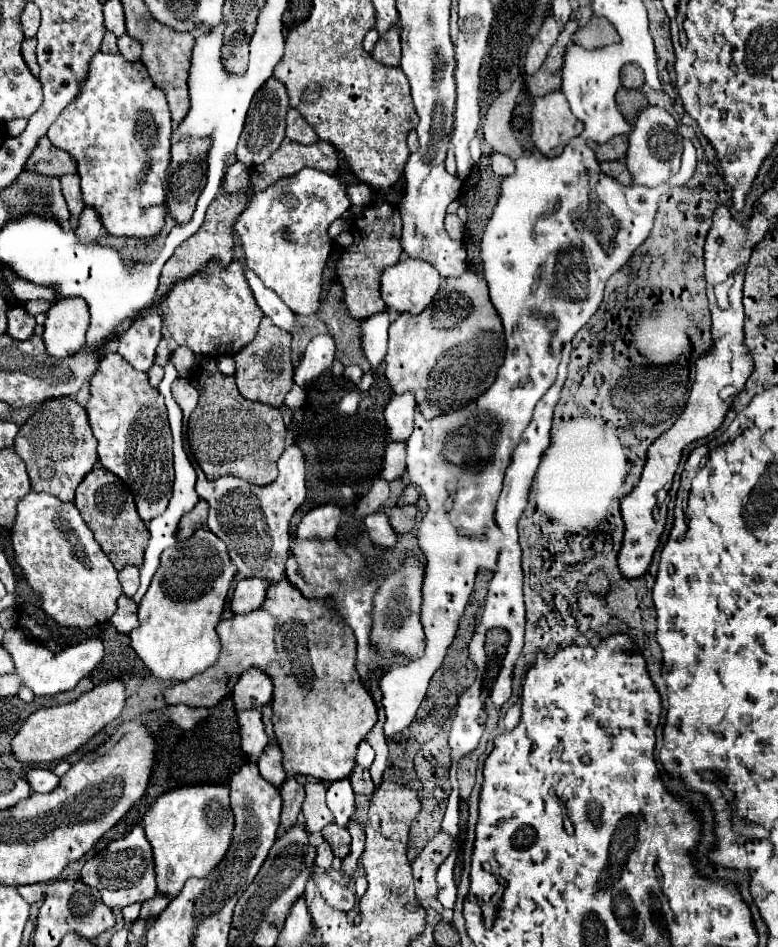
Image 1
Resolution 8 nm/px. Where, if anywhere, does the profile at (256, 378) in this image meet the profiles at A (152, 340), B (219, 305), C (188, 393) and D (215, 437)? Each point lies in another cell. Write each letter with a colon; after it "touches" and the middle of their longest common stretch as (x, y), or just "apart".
A: apart
B: touches (252, 340)
C: apart
D: touches (252, 400)

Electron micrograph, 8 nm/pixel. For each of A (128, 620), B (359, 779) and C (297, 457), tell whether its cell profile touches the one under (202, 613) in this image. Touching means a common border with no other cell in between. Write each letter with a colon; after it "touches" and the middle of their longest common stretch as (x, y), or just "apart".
A: touches (137, 619)
B: apart
C: touches (226, 548)

